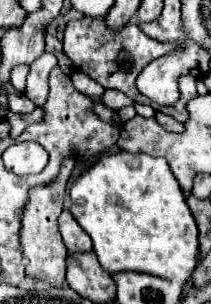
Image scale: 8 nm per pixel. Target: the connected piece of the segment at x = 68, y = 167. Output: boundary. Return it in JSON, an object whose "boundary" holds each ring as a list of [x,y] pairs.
{"boundary":[[[69,156],[63,160],[59,176],[53,182],[49,182],[47,186],[33,186],[29,190],[29,198],[21,218],[21,248],[23,248],[23,258],[27,260],[27,276],[57,288],[61,288],[65,282],[65,260],[67,260],[67,248],[61,240],[57,218],[63,210],[67,184],[73,176],[73,168],[75,168],[75,156]]]}

